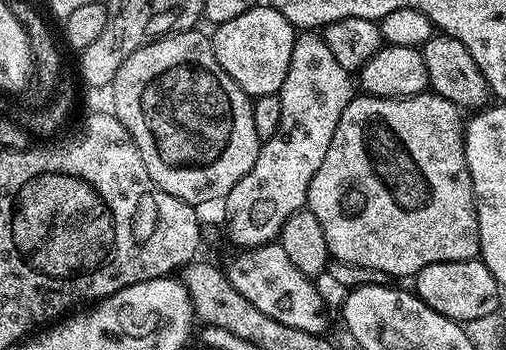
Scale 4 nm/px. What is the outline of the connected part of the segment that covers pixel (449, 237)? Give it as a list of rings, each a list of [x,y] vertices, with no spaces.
[[[433,91],[417,93],[411,97],[355,95],[348,107],[344,107],[344,115],[340,115],[340,123],[336,123],[336,135],[332,135],[332,143],[328,143],[328,152],[320,162],[316,175],[312,175],[312,183],[306,196],[306,208],[310,209],[312,215],[316,215],[316,220],[320,222],[324,239],[328,239],[328,251],[333,260],[352,263],[356,267],[372,267],[376,271],[384,271],[392,279],[413,279],[424,267],[432,263],[475,260],[480,253],[478,203],[474,199],[474,180],[468,171],[463,110]]]

